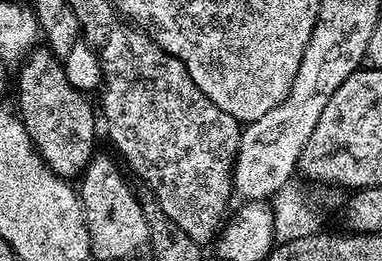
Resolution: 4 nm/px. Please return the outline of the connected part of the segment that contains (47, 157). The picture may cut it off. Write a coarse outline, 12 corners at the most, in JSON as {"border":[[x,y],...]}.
{"border":[[36,47],[17,69],[41,159],[75,179],[97,152],[97,109]]}

